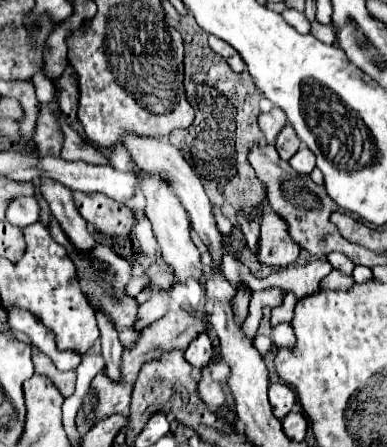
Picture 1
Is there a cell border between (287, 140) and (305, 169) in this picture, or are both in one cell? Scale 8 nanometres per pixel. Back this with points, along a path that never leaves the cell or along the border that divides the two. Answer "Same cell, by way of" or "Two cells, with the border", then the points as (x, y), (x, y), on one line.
Two cells, with the border (289, 162), (295, 156), (295, 153), (297, 153), (297, 151), (299, 151), (299, 149), (302, 146)

